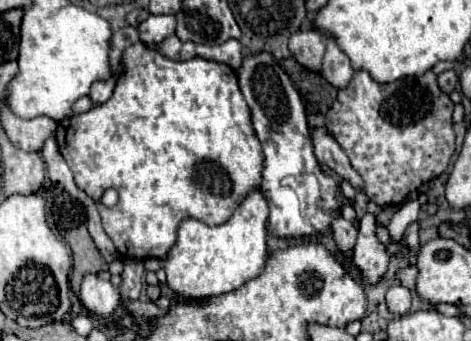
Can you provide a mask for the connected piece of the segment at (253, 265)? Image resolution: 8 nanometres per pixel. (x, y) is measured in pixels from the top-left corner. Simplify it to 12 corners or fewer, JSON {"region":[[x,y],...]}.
{"region":[[269,208],[225,224],[183,218],[163,260],[185,298],[241,288],[265,266]]}

